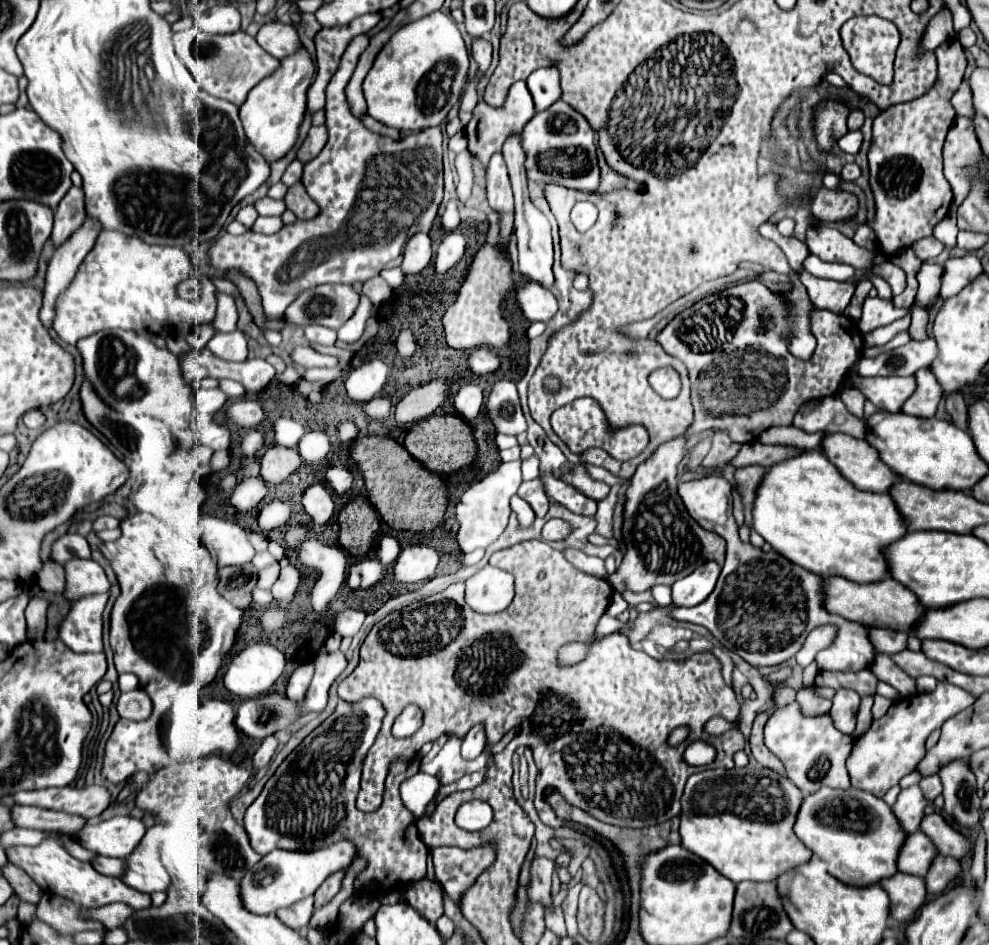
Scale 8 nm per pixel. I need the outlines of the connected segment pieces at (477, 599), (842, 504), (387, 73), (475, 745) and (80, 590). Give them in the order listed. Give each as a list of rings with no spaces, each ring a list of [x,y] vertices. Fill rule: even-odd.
[[[493,566],[481,568],[467,580],[465,602],[481,614],[495,614],[505,610],[513,600],[513,576]]]
[[[805,450],[767,468],[753,502],[753,530],[757,530],[777,554],[789,558],[801,568],[817,576],[843,576],[859,584],[885,578],[887,562],[879,548],[903,538],[907,532],[905,522],[901,522],[901,514],[889,494],[857,490],[819,450]]]
[[[433,12],[417,22],[411,22],[407,26],[403,26],[401,30],[397,30],[393,34],[393,38],[389,38],[389,42],[383,46],[383,50],[377,54],[373,68],[369,70],[369,74],[363,80],[363,96],[367,102],[367,114],[371,118],[377,118],[377,122],[397,128],[397,130],[423,130],[423,128],[431,128],[437,126],[439,122],[445,120],[449,108],[457,102],[459,94],[461,94],[461,82],[463,82],[463,74],[467,74],[469,70],[469,52],[467,46],[461,38],[461,32],[457,28],[457,24],[443,12]],[[439,62],[445,64],[455,64],[459,66],[459,86],[455,86],[455,90],[451,90],[451,94],[441,94],[441,98],[437,96],[419,96],[419,82],[433,70],[433,66],[437,66]]]
[[[481,724],[473,726],[473,728],[467,732],[467,736],[463,738],[463,746],[461,746],[461,754],[463,754],[463,758],[465,758],[465,760],[473,760],[473,758],[477,758],[477,756],[483,752],[485,744],[487,744],[485,728],[483,728]]]
[[[73,558],[65,564],[65,592],[63,596],[69,602],[75,602],[83,596],[93,596],[109,590],[109,580],[103,572],[103,568],[95,560],[83,560]]]

